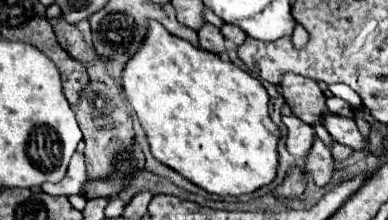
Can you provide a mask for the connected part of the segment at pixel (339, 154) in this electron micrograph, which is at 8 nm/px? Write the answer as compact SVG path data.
M338 142L332 144L332 156L334 156L334 164L336 164L336 166L340 166L340 164L342 164L344 160L348 160L352 154L354 154L352 148L348 148L348 146L340 146Z

